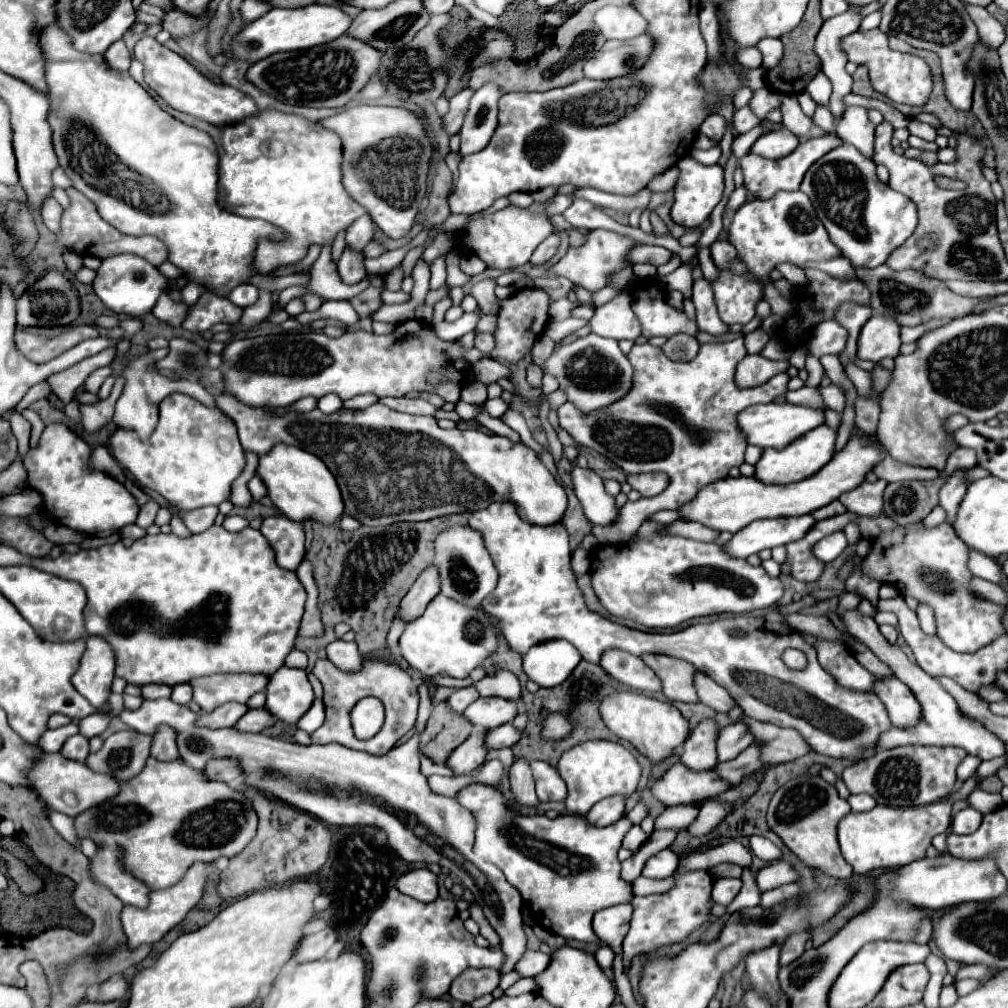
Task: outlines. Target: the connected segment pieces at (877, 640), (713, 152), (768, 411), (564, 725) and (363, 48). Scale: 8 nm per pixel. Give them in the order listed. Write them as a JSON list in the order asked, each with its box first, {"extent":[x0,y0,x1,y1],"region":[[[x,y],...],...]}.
[{"extent":[842,610,1006,760],"region":[[[850,610],[842,616],[848,632],[852,636],[856,636],[858,640],[862,640],[884,664],[888,664],[894,672],[896,678],[900,678],[914,694],[914,698],[918,700],[920,708],[922,708],[922,724],[916,724],[912,728],[896,728],[892,726],[890,730],[886,730],[884,734],[880,734],[878,742],[876,742],[876,748],[894,748],[894,746],[908,746],[908,744],[914,744],[914,746],[960,746],[964,748],[968,754],[972,756],[978,756],[980,760],[992,760],[996,756],[1002,756],[1006,750],[1004,750],[1004,742],[998,740],[998,736],[994,736],[992,732],[988,732],[980,722],[972,720],[972,718],[966,718],[962,712],[958,712],[958,706],[954,702],[954,698],[942,688],[942,684],[928,676],[922,668],[918,668],[918,664],[910,662],[908,656],[896,646],[892,646],[878,630],[878,624],[874,622],[874,618],[866,618],[862,616],[858,610]]]},{"extent":[690,146,720,166],"region":[[[714,146],[714,148],[710,148],[710,150],[700,150],[700,148],[692,148],[692,152],[690,152],[690,156],[694,158],[694,160],[698,160],[698,162],[702,162],[702,164],[706,164],[706,166],[712,166],[712,164],[718,164],[718,158],[720,158],[720,146]]]},{"extent":[738,404,824,448],"region":[[[756,404],[746,408],[740,416],[738,416],[738,424],[740,430],[746,434],[748,444],[756,444],[760,448],[784,448],[790,442],[794,442],[798,436],[818,428],[820,424],[824,424],[824,410],[814,410],[808,406],[800,406],[800,404]]]},{"extent":[542,716,572,740],"region":[[[548,716],[546,722],[544,722],[544,730],[542,730],[542,736],[550,738],[550,740],[558,740],[562,736],[568,736],[572,730],[572,724],[570,720],[566,720],[566,716]]]},{"extent":[246,34,380,108],"region":[[[342,34],[328,44],[308,50],[270,54],[268,58],[252,64],[246,76],[252,84],[256,84],[276,100],[310,108],[340,108],[358,96],[366,82],[378,72],[380,60],[380,50],[348,34]]]}]

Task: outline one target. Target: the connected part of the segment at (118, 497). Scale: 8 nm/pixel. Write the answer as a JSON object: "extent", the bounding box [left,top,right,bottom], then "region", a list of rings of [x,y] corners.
{"extent":[22,424,138,536],"region":[[[48,424],[42,432],[38,446],[30,448],[22,456],[22,464],[28,474],[26,488],[40,492],[42,506],[52,514],[54,522],[76,532],[110,536],[136,520],[138,504],[120,482],[112,480],[106,472],[90,466],[90,454],[92,446],[86,444],[66,424]]]}

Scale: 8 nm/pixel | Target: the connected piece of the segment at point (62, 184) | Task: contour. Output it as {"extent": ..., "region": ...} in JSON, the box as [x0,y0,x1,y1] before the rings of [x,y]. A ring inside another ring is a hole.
{"extent":[52,167,72,190],"region":[[[57,167],[52,174],[52,180],[54,180],[54,186],[56,188],[62,188],[62,190],[68,190],[72,188],[72,180],[64,174],[64,171],[61,167]]]}

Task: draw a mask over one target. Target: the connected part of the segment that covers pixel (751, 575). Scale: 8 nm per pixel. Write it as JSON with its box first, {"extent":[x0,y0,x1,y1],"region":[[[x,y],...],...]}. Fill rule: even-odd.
{"extent":[590,520,782,628],"region":[[[646,520],[636,532],[636,540],[624,548],[598,546],[590,556],[592,588],[600,604],[616,618],[634,620],[648,628],[676,628],[682,622],[700,616],[716,614],[746,614],[758,608],[768,608],[782,598],[782,582],[770,578],[762,566],[750,566],[746,560],[732,558],[718,544],[696,542],[682,536],[664,534],[664,524]]]}

